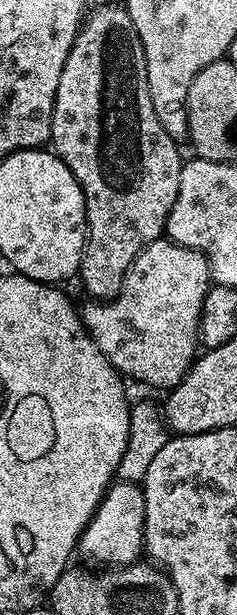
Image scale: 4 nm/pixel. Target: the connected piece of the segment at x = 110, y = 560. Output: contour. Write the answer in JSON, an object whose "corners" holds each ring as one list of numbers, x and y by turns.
{"corners":[[115,483,108,488,93,519,79,536,78,552,87,561,101,567,118,567,140,560,143,548,143,524,145,523,145,499,142,488,135,483]]}

